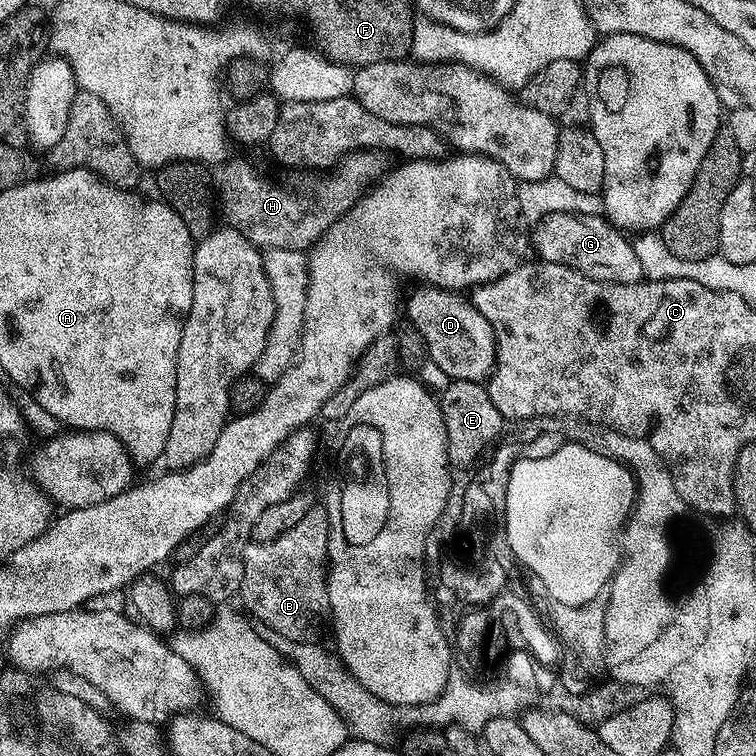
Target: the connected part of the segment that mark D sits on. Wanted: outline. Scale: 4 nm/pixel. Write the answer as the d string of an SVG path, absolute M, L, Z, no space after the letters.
M435 286L417 288L420 289L408 300L406 320L426 338L429 361L436 363L437 370L445 372L449 381L487 381L496 368L496 335L490 322L459 291Z

